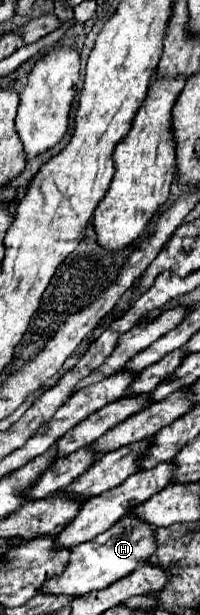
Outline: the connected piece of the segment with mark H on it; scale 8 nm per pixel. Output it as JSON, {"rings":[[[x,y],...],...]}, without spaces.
{"rings":[[[123,516],[113,524],[107,532],[95,536],[93,540],[79,544],[71,550],[69,564],[65,564],[65,572],[51,576],[45,580],[45,584],[39,588],[41,594],[67,594],[67,596],[85,596],[93,590],[103,590],[109,584],[117,582],[119,578],[131,574],[135,568],[147,562],[147,558],[157,548],[153,538],[153,528],[137,518]]]}

